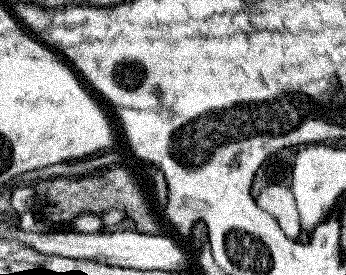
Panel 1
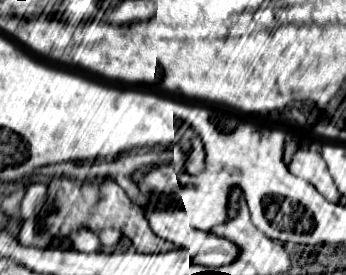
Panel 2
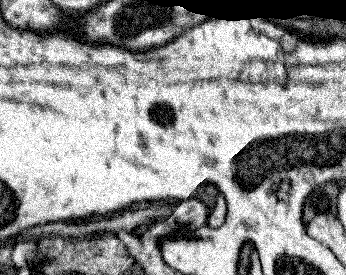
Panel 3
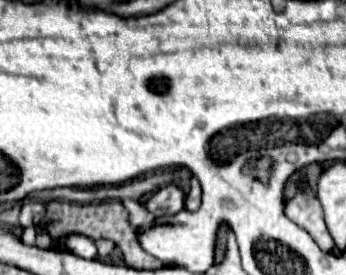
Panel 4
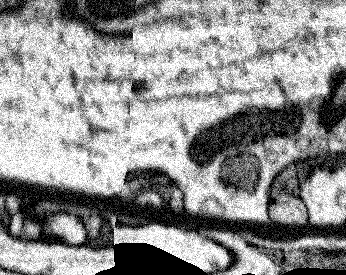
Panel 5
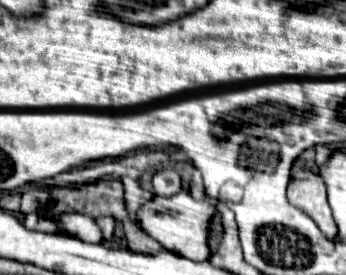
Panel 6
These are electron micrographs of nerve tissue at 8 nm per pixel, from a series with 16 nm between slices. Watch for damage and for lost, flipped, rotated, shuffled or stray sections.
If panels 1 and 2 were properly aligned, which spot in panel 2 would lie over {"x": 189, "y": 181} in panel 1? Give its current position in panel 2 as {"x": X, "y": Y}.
{"x": 224, "y": 149}

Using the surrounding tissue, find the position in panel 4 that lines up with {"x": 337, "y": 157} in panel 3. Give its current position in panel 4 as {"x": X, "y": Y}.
{"x": 322, "y": 138}

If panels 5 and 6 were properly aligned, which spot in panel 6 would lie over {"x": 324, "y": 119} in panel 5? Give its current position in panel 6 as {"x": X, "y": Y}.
{"x": 343, "y": 115}

